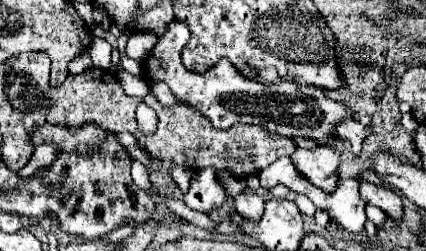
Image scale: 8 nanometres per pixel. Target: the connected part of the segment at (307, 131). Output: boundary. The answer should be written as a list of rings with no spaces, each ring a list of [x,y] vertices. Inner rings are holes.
[[[172,22],[162,38],[158,38],[158,44],[154,52],[144,62],[146,78],[158,82],[166,82],[172,90],[172,94],[182,100],[192,104],[192,108],[200,114],[204,114],[214,128],[218,130],[228,130],[234,124],[252,124],[252,126],[264,126],[270,132],[284,134],[290,138],[312,138],[320,140],[324,144],[338,142],[342,140],[336,134],[336,126],[344,120],[352,120],[354,112],[344,106],[342,102],[330,100],[318,86],[300,86],[292,82],[280,82],[280,84],[268,84],[262,86],[256,80],[244,78],[228,58],[218,60],[208,72],[190,72],[184,68],[181,52],[190,39],[188,26],[182,22]]]

